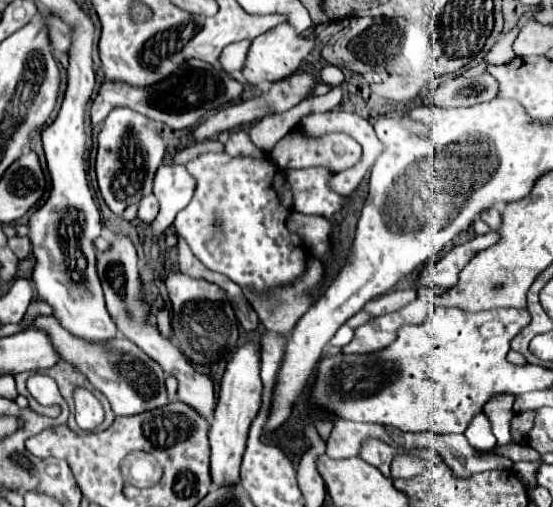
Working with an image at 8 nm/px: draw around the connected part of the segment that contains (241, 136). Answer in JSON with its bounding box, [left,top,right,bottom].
[225,129,263,157]

